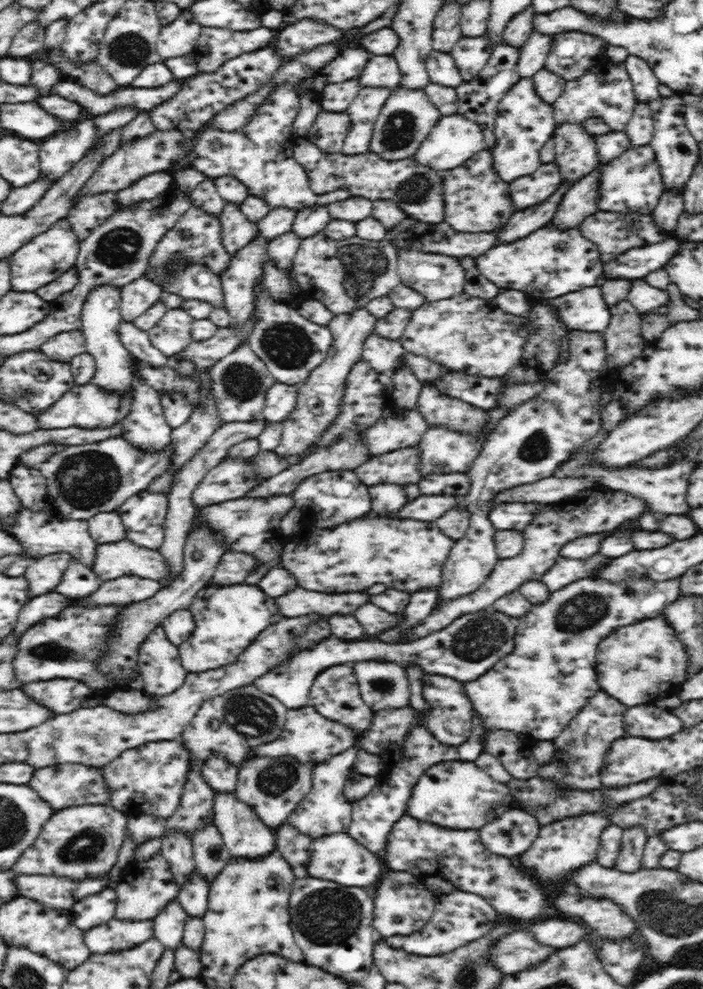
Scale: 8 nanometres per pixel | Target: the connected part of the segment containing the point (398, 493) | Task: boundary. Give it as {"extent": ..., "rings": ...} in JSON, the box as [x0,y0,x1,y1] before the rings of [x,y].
{"extent":[369,484,420,516],"rings":[[[374,484],[369,487],[371,498],[371,514],[386,516],[396,514],[398,508],[402,508],[406,502],[412,502],[420,496],[420,490],[416,484],[406,486],[394,486],[394,484]]]}

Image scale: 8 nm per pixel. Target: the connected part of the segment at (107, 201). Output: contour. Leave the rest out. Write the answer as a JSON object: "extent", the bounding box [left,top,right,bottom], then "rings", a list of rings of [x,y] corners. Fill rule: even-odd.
{"extent":[66,192,118,242],"rings":[[[114,192],[82,196],[66,217],[74,234],[77,234],[78,240],[82,242],[118,209],[118,206],[117,194]]]}

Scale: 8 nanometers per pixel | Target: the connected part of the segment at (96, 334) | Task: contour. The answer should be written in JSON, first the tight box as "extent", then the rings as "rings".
{"extent":[80,284,134,394],"rings":[[[101,284],[94,287],[90,294],[87,294],[81,310],[80,331],[85,338],[87,352],[95,358],[96,372],[90,380],[90,384],[96,384],[107,392],[113,394],[126,394],[133,388],[134,374],[131,371],[129,360],[131,354],[121,343],[118,329],[122,322],[119,311],[119,299],[121,287],[114,287],[108,284]]]}

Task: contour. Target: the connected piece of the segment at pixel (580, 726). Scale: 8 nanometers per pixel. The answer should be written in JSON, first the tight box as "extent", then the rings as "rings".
{"extent":[537,690,628,791],"rings":[[[603,690],[591,696],[588,704],[578,711],[576,718],[562,730],[560,735],[551,740],[555,746],[553,759],[550,763],[539,766],[537,776],[563,782],[568,789],[583,791],[599,789],[604,756],[614,740],[625,736],[627,708],[628,706]]]}

